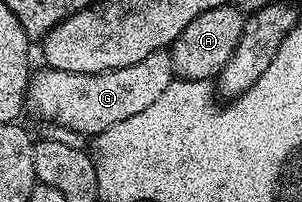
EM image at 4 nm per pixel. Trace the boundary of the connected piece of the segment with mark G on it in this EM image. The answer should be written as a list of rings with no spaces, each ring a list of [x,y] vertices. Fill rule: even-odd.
[[[168,50],[151,53],[143,61],[135,61],[135,65],[127,65],[123,69],[111,69],[103,73],[67,73],[52,69],[41,69],[32,76],[27,92],[27,103],[41,119],[46,119],[49,125],[66,127],[77,131],[82,137],[92,137],[111,129],[111,125],[119,125],[119,121],[127,121],[127,117],[135,117],[135,113],[143,113],[154,101],[163,94],[163,89],[171,85],[175,78],[171,57]]]

